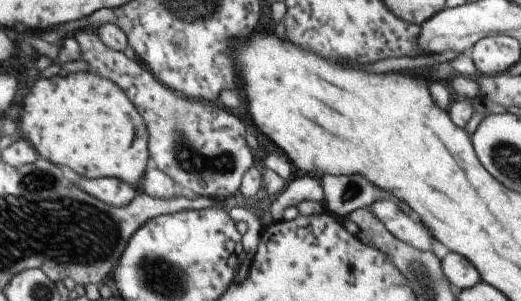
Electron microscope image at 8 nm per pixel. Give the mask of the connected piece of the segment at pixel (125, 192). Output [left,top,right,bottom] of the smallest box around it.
[75,176,137,207]

